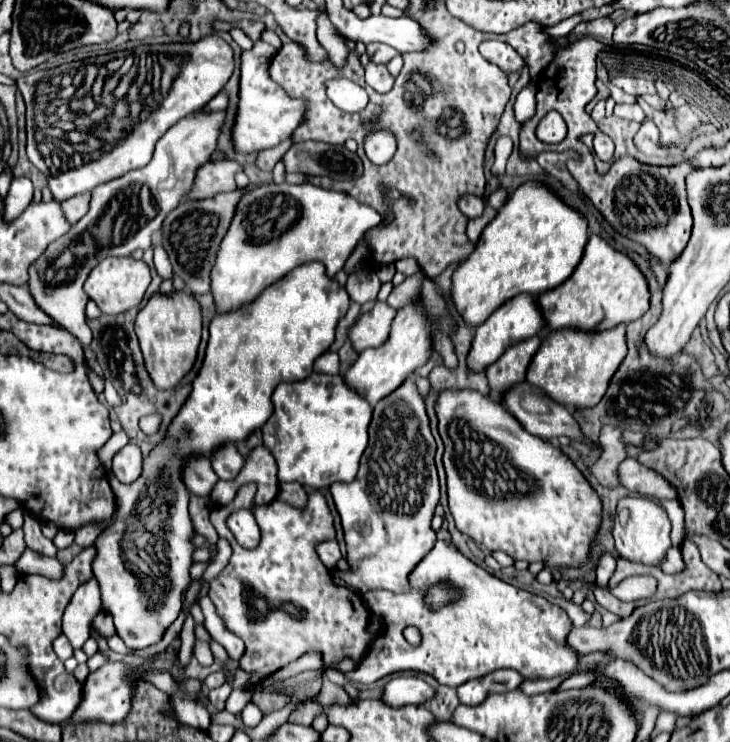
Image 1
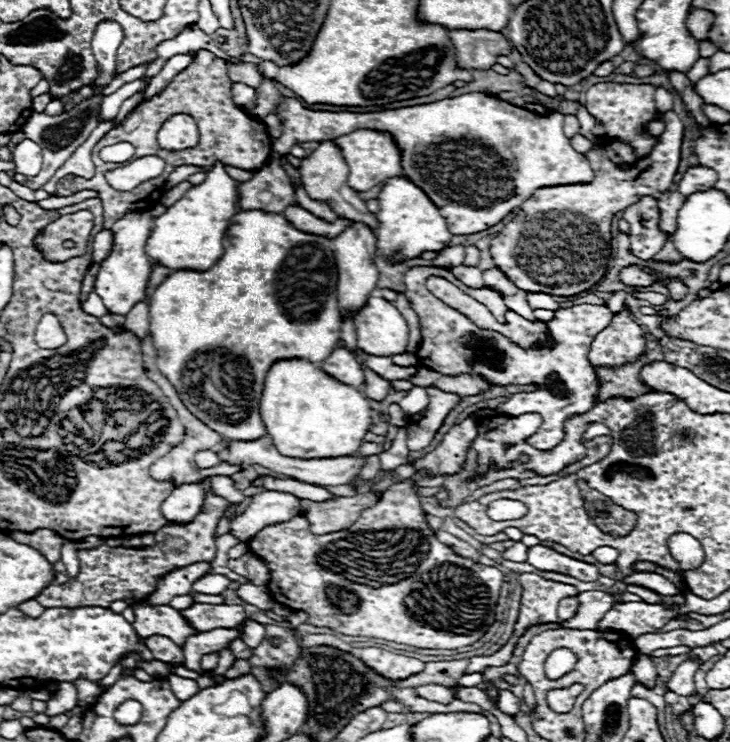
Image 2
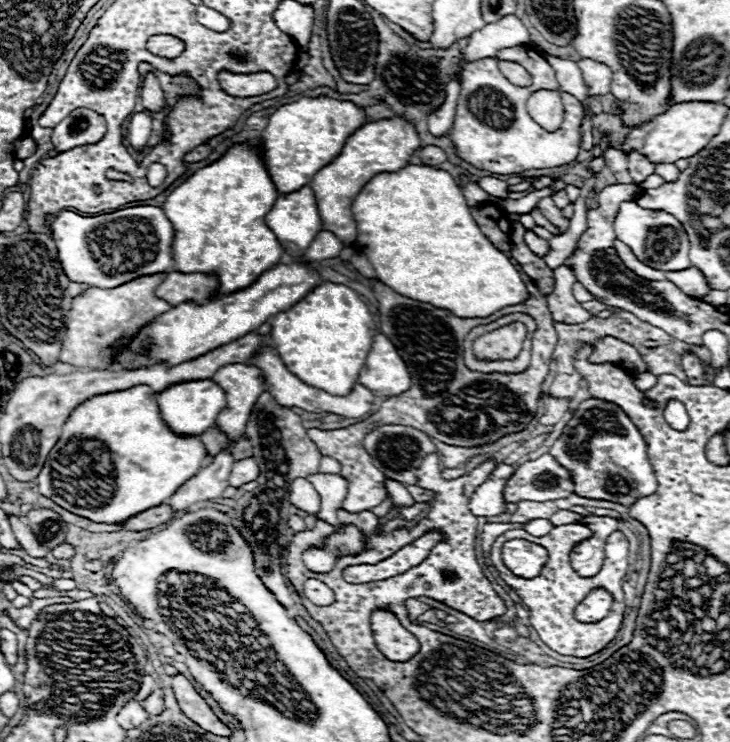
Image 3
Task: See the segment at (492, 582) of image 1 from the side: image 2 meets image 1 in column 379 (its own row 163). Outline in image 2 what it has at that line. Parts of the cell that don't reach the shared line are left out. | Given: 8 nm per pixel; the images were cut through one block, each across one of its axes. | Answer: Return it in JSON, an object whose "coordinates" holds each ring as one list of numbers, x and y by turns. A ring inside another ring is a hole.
{"coordinates":[[664,112,666,130,648,158,638,160,630,170,620,170,604,152,594,146,585,156,594,169,594,182,548,186,536,190,524,210,490,240,494,266,502,270,520,290,552,296,574,296,592,288,606,274,610,258,610,224,616,212,642,196,670,190,680,164,684,124,676,112]]}

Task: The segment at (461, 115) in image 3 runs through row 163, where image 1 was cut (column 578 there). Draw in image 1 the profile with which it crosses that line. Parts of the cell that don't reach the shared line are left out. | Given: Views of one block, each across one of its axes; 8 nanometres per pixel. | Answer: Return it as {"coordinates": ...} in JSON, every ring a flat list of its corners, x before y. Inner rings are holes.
{"coordinates":[[446,390,436,404,444,440,448,508,456,528,488,550,502,550,514,560,542,562,544,568,578,568,590,560,592,542,602,526,602,500,576,464,548,440,530,436,502,404,476,390]]}

